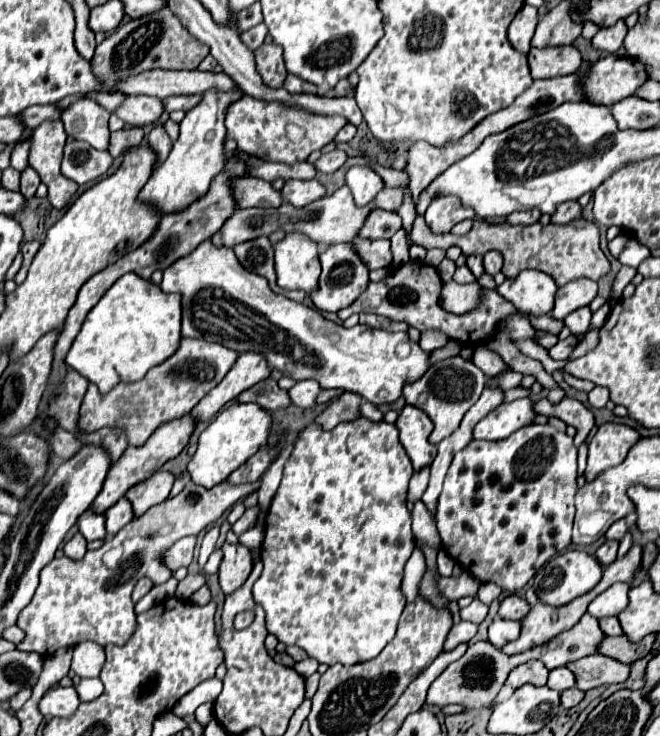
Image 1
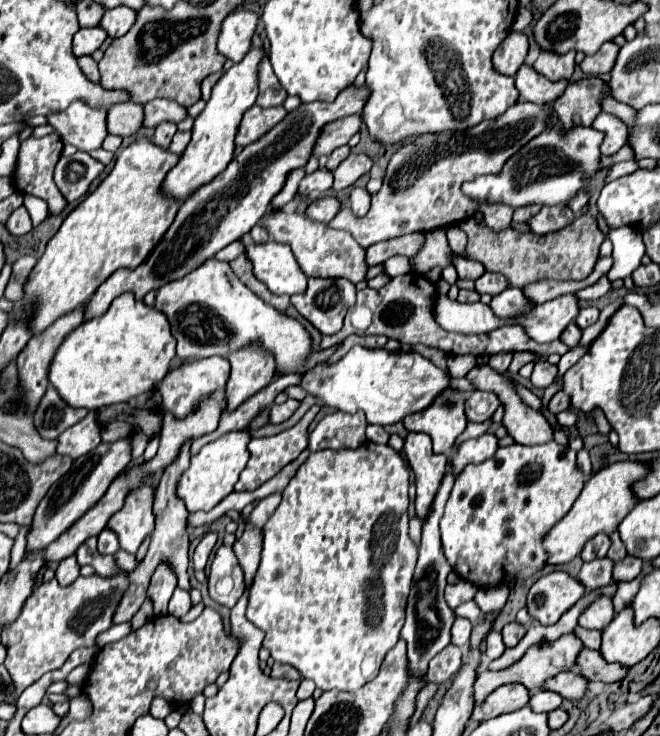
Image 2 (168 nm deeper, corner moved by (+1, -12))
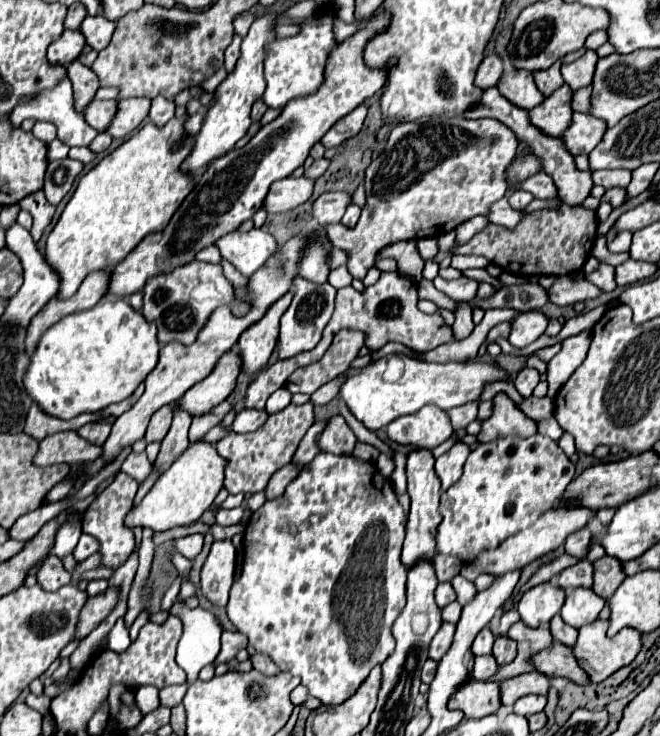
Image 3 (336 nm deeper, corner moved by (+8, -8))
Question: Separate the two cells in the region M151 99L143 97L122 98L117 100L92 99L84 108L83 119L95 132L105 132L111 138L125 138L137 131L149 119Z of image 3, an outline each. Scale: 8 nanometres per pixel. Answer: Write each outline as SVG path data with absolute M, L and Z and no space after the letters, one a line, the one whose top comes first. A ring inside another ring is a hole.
M143 97L117 99L115 116L105 134L111 138L125 138L137 131L149 119L151 99Z
M92 99L84 108L83 119L89 124L95 132L105 132L115 116L115 100Z

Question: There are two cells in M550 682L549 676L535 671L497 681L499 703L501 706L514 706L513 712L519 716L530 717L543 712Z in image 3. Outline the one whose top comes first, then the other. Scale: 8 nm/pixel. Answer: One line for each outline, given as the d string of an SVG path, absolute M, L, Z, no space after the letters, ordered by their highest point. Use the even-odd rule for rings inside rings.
M535 671L497 681L499 703L501 706L513 706L515 700L527 694L546 695L550 682L549 676L539 675Z
M527 694L514 701L514 713L519 716L530 717L536 713L543 712L547 704L546 695Z

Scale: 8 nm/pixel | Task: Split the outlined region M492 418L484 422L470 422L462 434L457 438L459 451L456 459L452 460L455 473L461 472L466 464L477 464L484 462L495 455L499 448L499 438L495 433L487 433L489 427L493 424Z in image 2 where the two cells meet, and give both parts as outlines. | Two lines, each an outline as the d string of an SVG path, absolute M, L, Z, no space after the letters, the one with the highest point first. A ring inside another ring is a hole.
M492 418L485 420L484 422L470 422L468 421L467 426L462 434L460 434L457 438L457 445L465 442L465 440L469 440L471 438L478 438L478 436L482 436L487 433L489 427L493 424Z
M485 433L478 438L471 438L460 443L457 457L452 460L455 473L461 472L466 464L484 462L494 456L499 448L499 440L495 433Z

